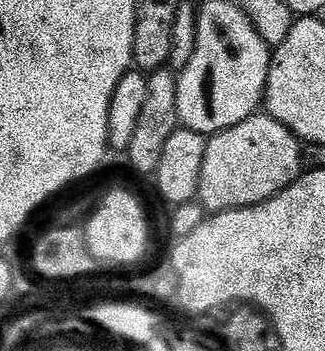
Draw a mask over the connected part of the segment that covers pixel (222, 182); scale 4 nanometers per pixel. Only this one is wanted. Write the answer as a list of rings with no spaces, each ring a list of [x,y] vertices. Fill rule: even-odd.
[[[259,113],[251,119],[240,121],[240,125],[232,125],[232,129],[224,129],[218,135],[211,135],[206,140],[204,165],[200,169],[200,185],[198,186],[197,202],[208,213],[219,211],[235,211],[241,207],[251,207],[257,203],[268,201],[276,193],[297,181],[303,174],[303,144],[280,121],[270,115]]]

